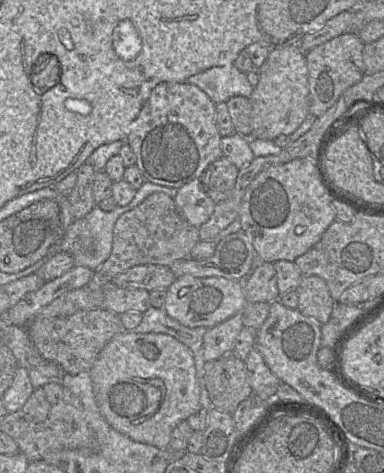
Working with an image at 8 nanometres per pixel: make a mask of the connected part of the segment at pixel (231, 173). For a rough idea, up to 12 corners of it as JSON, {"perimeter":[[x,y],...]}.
{"perimeter":[[222,156],[199,178],[217,204],[230,196],[239,169]]}

